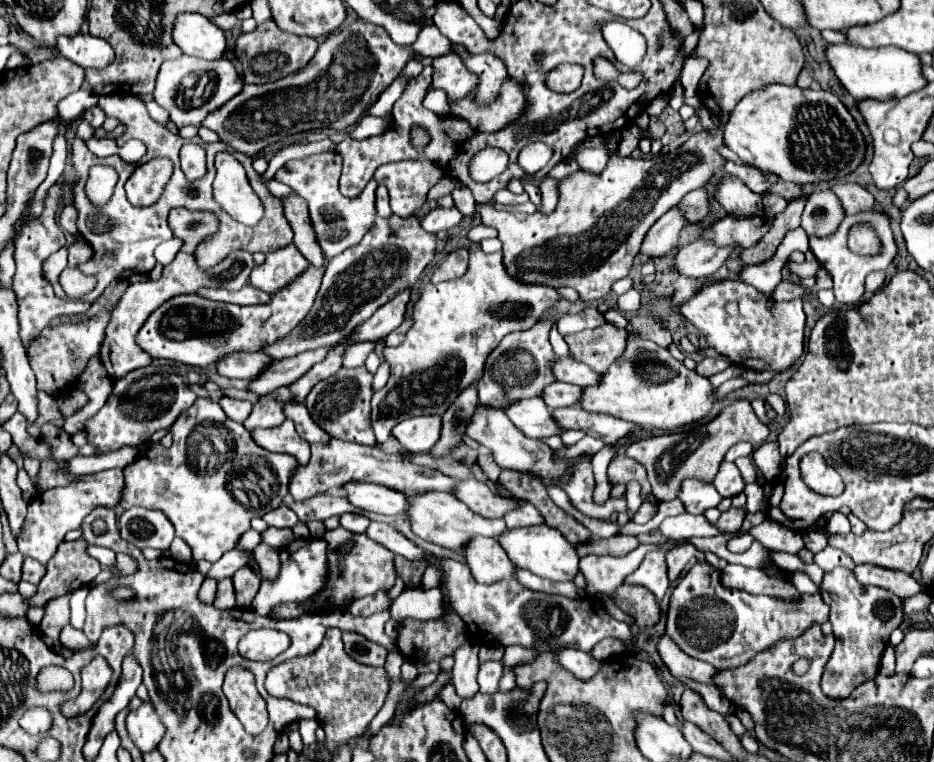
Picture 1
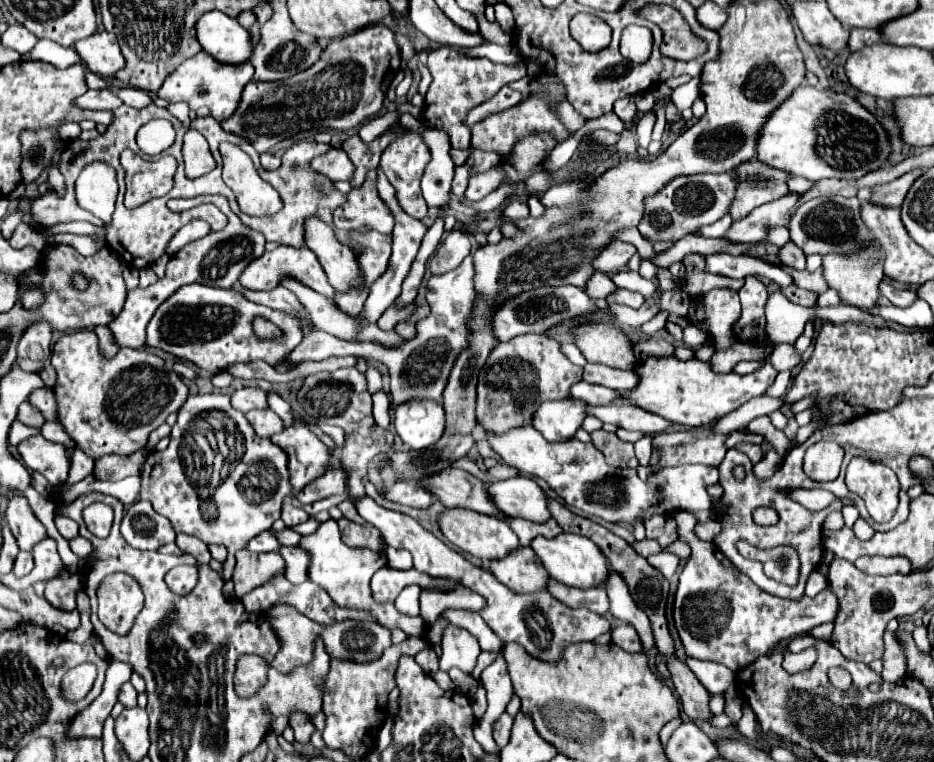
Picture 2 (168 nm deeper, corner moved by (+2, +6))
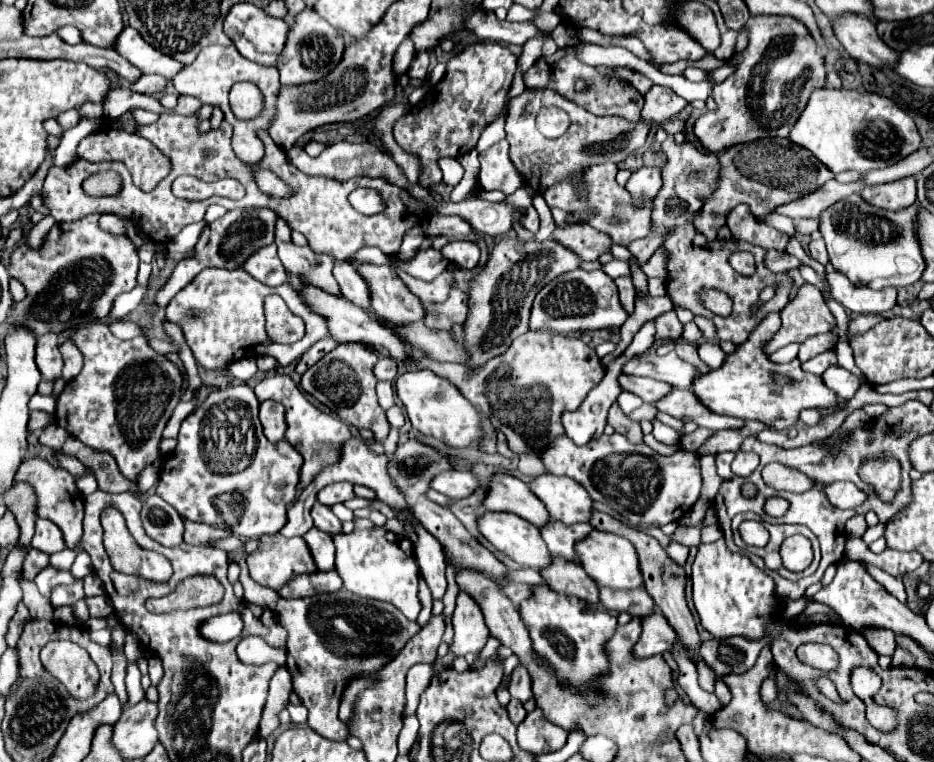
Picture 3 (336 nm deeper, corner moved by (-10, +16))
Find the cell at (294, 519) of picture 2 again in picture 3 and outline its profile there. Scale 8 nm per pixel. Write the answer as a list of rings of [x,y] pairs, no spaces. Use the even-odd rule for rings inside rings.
[[[315,502],[313,508],[311,508],[311,518],[313,518],[315,528],[319,528],[319,530],[323,530],[323,532],[329,532],[329,534],[341,532],[341,522],[339,522],[337,516],[331,512],[331,508],[325,506],[325,504]]]

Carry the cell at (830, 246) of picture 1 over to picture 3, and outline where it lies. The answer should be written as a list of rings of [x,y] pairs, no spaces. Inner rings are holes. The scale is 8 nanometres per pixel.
[[[837,270],[827,274],[827,280],[831,284],[833,298],[853,314],[885,314],[897,302],[897,288],[893,286],[883,290],[857,286]]]

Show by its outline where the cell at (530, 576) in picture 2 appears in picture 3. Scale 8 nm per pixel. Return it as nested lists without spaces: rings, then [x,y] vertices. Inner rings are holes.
[[[551,556],[551,566],[541,570],[549,590],[565,596],[577,596],[589,604],[597,604],[597,584],[583,572],[581,564],[575,560],[565,560],[563,556]]]

